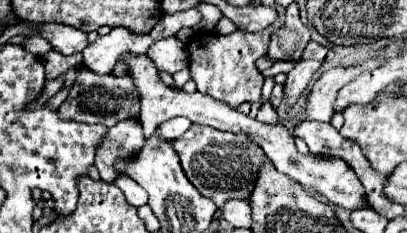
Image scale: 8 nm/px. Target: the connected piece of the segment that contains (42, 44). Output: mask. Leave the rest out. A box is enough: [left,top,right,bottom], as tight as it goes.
[23,35,51,57]

